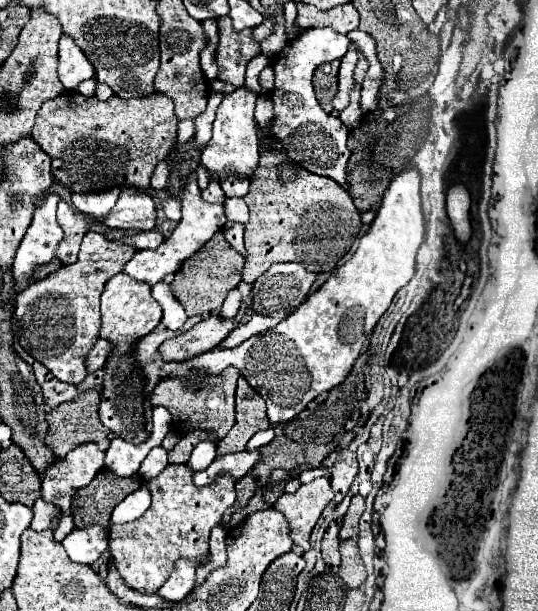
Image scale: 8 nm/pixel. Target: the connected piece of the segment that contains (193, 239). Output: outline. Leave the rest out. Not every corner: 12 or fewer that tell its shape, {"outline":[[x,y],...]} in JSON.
{"outline":[[181,192],[183,218],[155,250],[139,250],[125,274],[161,282],[227,222],[223,204]]}

